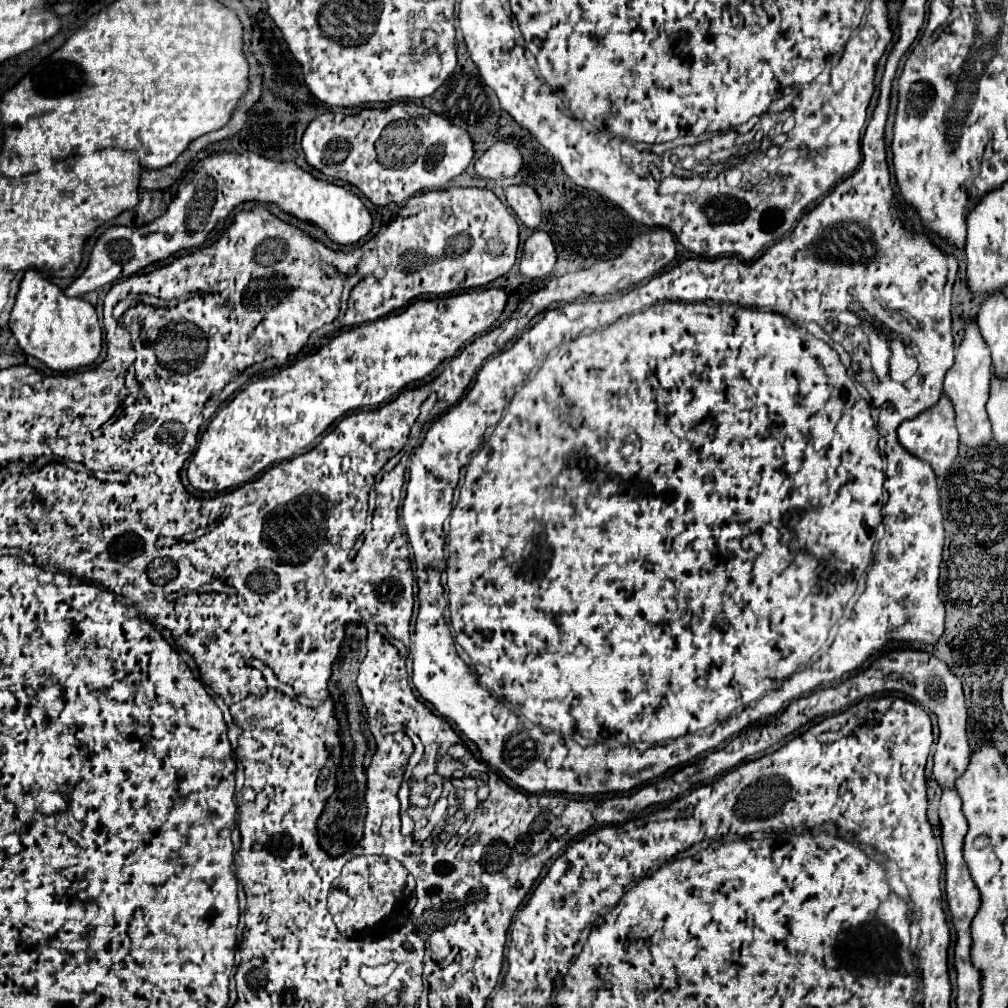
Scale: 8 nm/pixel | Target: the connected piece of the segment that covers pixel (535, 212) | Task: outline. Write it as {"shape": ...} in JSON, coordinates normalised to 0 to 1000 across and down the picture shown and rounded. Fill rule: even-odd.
{"shape":[[[512,183],[502,188],[502,198],[512,214],[524,226],[534,226],[536,222],[536,196],[524,183]]]}

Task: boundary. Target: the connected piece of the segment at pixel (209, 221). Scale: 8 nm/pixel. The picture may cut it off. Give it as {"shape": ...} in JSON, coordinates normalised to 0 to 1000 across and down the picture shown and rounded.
{"shape":[[[242,151],[242,153],[212,153],[206,155],[204,159],[200,159],[200,163],[196,163],[188,175],[183,175],[179,185],[177,185],[177,192],[171,198],[171,202],[167,204],[165,212],[161,212],[159,216],[155,216],[153,220],[141,224],[141,226],[123,226],[123,224],[111,224],[107,226],[95,240],[93,248],[91,248],[91,256],[87,266],[83,268],[83,272],[79,276],[75,276],[65,288],[65,294],[83,294],[99,284],[123,278],[127,274],[133,274],[137,270],[141,270],[145,264],[161,260],[169,254],[173,254],[179,248],[188,248],[188,246],[198,246],[208,230],[216,224],[222,222],[224,216],[228,214],[228,210],[240,202],[240,200],[262,200],[262,202],[274,202],[280,210],[290,212],[292,216],[300,218],[300,220],[308,220],[312,224],[315,224],[317,228],[321,228],[321,232],[337,244],[349,244],[353,240],[357,240],[367,228],[369,228],[369,214],[365,210],[365,206],[359,202],[359,198],[355,194],[351,194],[347,188],[339,187],[339,185],[331,185],[327,181],[321,179],[313,179],[312,175],[308,175],[306,171],[302,171],[300,167],[296,167],[292,161],[270,161],[262,155],[256,155],[252,151]]]}

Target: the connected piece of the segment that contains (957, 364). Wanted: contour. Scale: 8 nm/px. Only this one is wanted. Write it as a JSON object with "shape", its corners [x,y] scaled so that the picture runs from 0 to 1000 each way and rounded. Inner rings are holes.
{"shape":[[[964,317],[956,323],[956,333],[954,333],[954,341],[948,347],[946,363],[938,369],[938,377],[937,377],[937,389],[940,389],[940,393],[944,395],[948,407],[948,423],[952,429],[952,437],[960,444],[974,442],[984,435],[982,417],[978,411],[978,399],[982,393],[982,373],[984,373],[984,357],[982,357],[980,341],[972,331],[970,321]]]}

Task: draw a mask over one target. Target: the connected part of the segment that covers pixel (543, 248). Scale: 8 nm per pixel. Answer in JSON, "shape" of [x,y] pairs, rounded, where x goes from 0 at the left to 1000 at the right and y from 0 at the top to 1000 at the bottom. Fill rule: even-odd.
{"shape":[[[532,228],[520,242],[516,270],[524,276],[542,276],[548,272],[550,262],[552,262],[552,248],[548,236],[542,230]]]}

